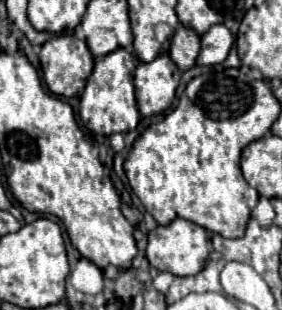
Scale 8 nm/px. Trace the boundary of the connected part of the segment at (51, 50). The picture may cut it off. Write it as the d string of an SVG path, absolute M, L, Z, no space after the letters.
M58 35L42 45L40 65L54 95L74 97L86 85L94 59L84 41L74 35Z

